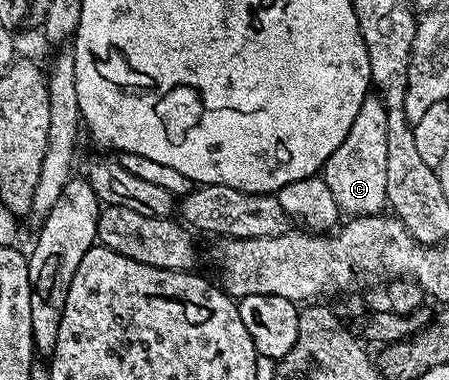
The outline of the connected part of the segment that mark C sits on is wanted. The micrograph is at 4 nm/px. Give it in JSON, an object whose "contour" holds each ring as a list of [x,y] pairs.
{"contour":[[[367,95],[343,143],[332,152],[320,171],[339,211],[345,215],[366,217],[379,214],[387,207],[387,112],[388,109],[377,95]]]}

